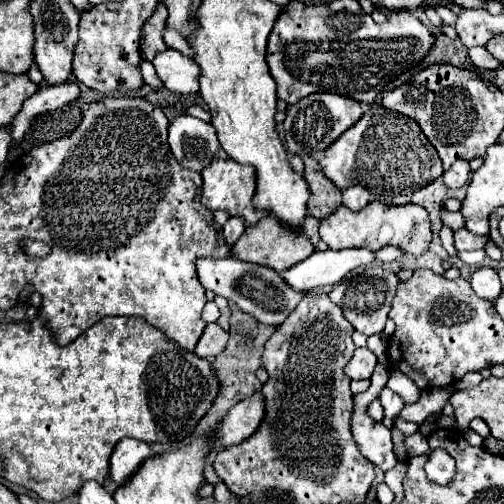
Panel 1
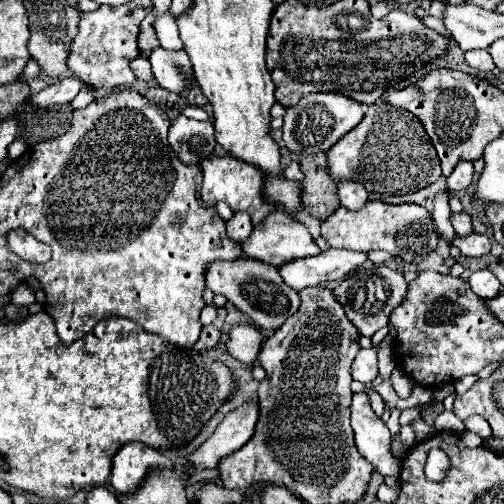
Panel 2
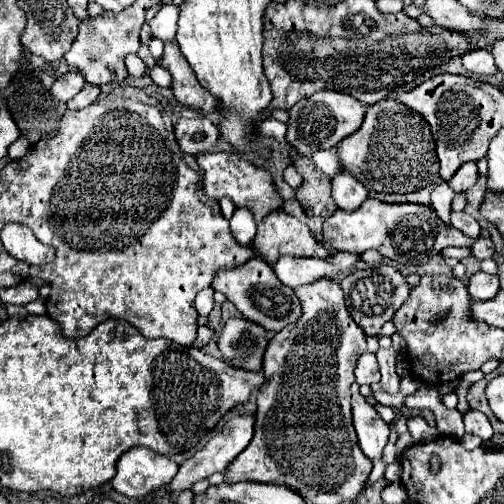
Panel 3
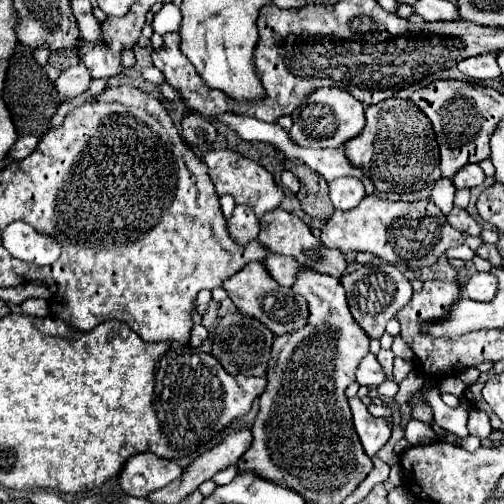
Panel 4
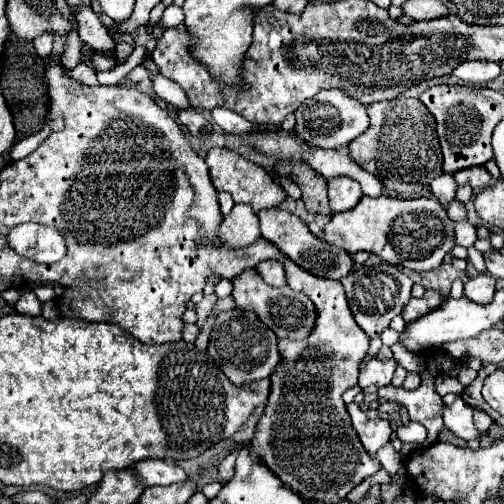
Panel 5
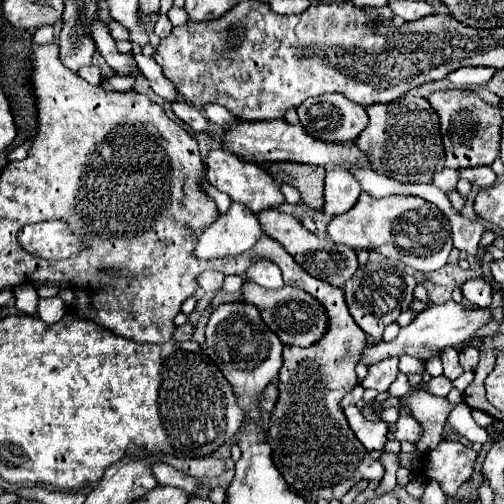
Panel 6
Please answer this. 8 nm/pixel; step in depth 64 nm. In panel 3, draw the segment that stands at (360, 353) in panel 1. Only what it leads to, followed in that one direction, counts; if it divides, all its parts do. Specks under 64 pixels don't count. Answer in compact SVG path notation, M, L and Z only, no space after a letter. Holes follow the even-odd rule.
M366 352L360 356L356 364L356 382L358 384L378 384L380 382L380 370L378 370L378 362L374 354Z

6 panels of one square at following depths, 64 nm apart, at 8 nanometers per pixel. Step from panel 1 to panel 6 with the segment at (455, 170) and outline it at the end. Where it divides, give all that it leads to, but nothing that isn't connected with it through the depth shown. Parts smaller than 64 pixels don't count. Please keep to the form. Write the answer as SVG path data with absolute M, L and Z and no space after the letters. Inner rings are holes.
M476 166L476 168L464 168L460 170L460 178L470 180L472 184L480 186L480 188L488 188L496 182L496 174L490 166Z

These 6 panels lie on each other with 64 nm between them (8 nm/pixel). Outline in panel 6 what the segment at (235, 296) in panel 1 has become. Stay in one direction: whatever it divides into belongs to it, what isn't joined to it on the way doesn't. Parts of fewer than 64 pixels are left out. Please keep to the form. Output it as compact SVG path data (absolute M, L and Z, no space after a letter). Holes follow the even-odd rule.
M244 280L242 292L244 292L242 300L248 304L254 304L260 310L262 320L282 340L282 344L308 348L308 346L314 346L320 338L324 338L324 334L328 332L328 316L324 306L314 296L310 296L300 288L282 286L278 290L264 290L258 284Z

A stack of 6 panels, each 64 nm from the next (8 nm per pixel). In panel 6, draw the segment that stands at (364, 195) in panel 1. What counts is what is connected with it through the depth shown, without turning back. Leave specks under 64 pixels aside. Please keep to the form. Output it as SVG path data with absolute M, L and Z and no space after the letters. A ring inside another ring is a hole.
M344 168L328 170L324 186L324 212L328 216L348 212L356 204L360 192L362 192L360 182L348 170Z

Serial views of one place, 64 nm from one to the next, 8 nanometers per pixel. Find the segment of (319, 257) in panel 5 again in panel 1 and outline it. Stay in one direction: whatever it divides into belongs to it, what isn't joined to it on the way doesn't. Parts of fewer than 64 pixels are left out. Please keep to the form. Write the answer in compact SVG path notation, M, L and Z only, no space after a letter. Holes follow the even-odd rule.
M274 214L264 216L258 224L250 226L248 232L244 232L244 236L232 246L234 248L234 256L244 260L244 262L254 262L254 264L262 264L262 266L270 266L276 272L282 272L284 268L290 268L292 264L308 258L316 248L314 244L308 240L308 236L302 230L296 230L284 222L280 222L280 218L276 218Z

